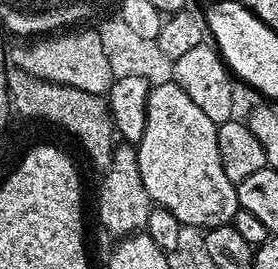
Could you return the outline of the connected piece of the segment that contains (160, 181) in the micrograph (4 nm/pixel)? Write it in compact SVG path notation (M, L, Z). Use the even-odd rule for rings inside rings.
M174 82L156 83L147 99L145 134L137 145L141 179L149 198L169 210L180 224L204 230L232 223L239 206L239 190L225 178L221 150L217 150L216 121L193 103Z

